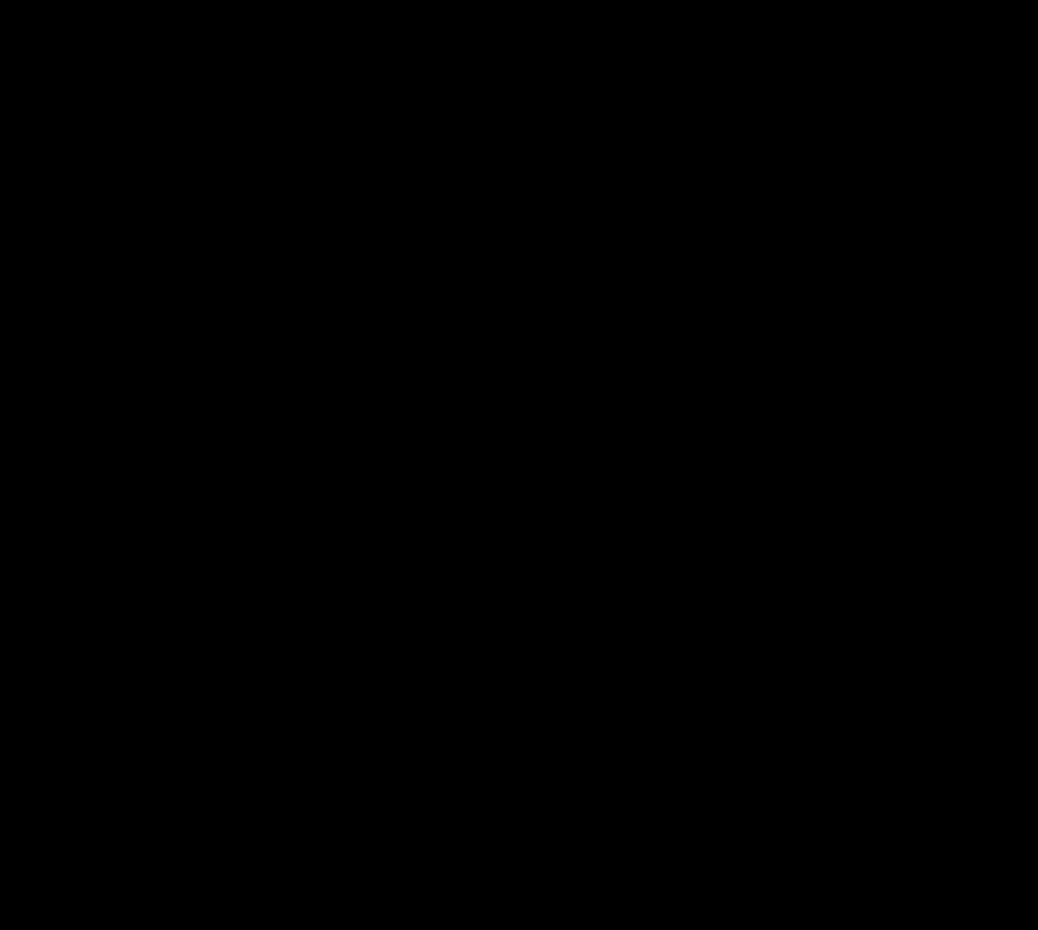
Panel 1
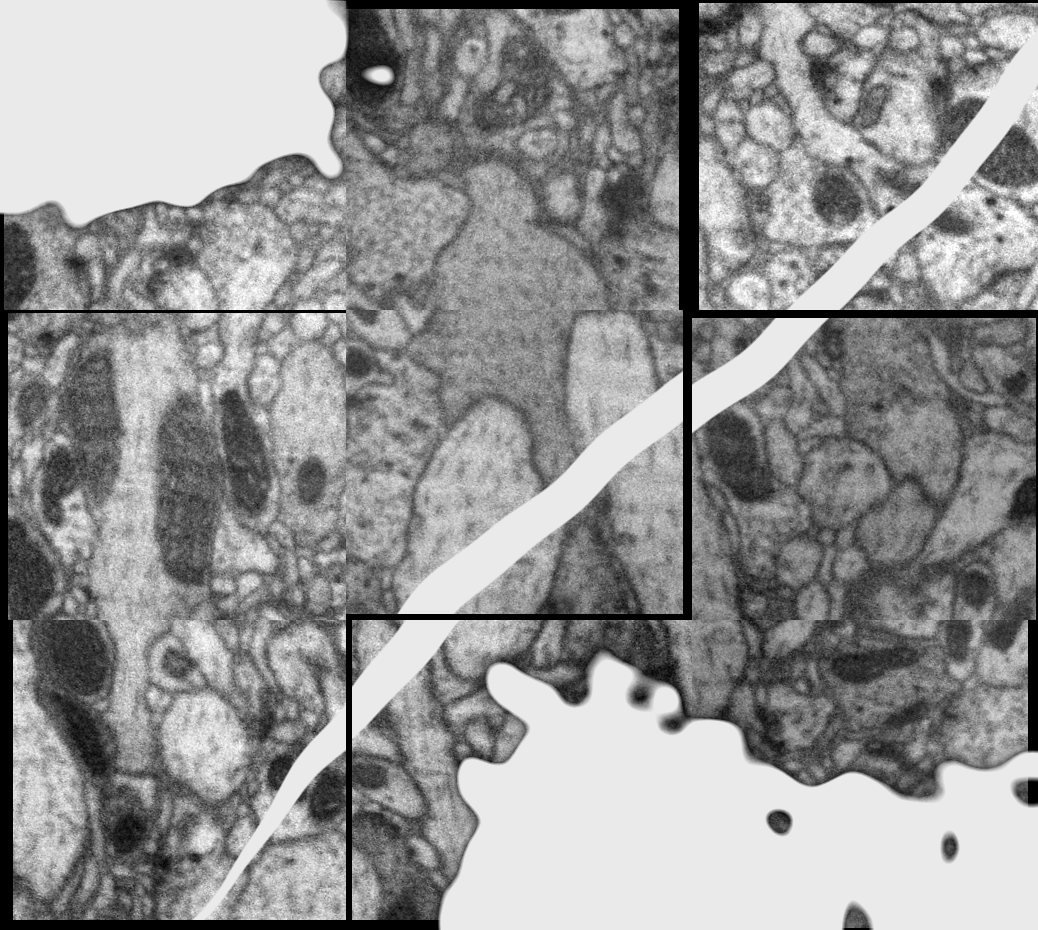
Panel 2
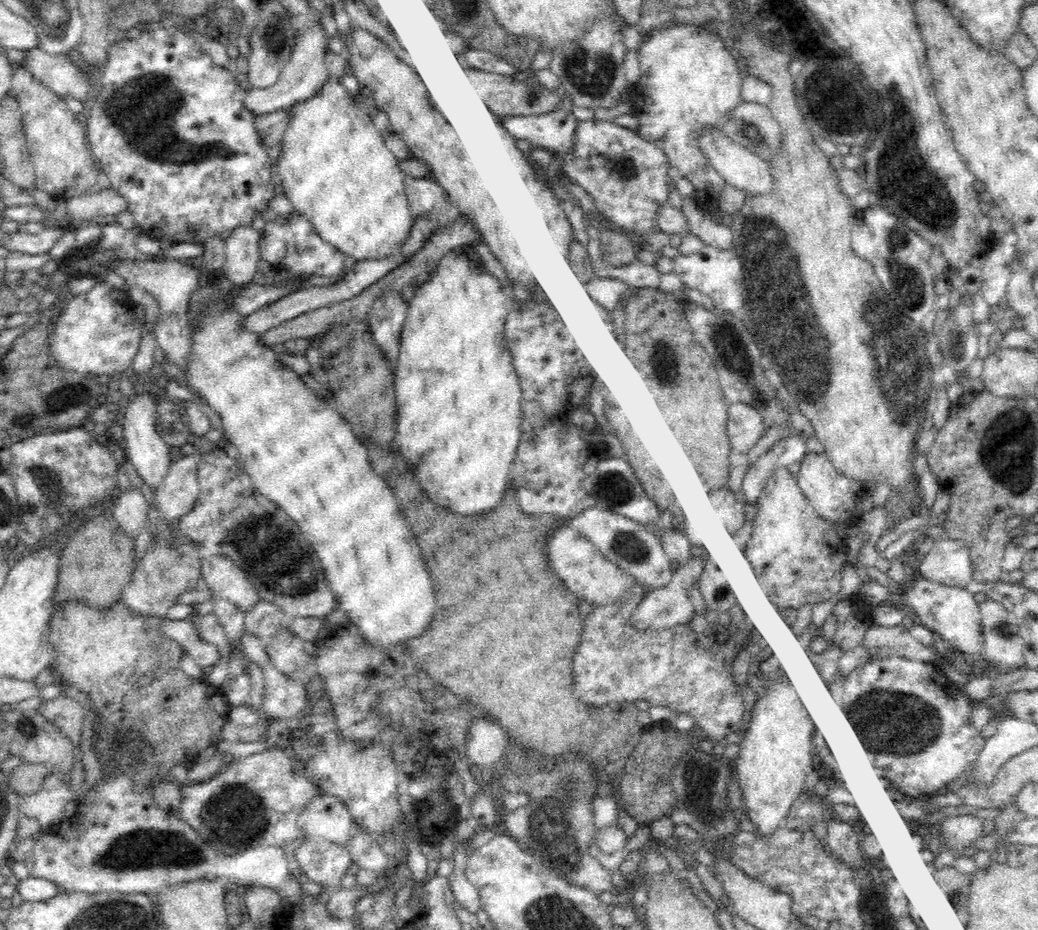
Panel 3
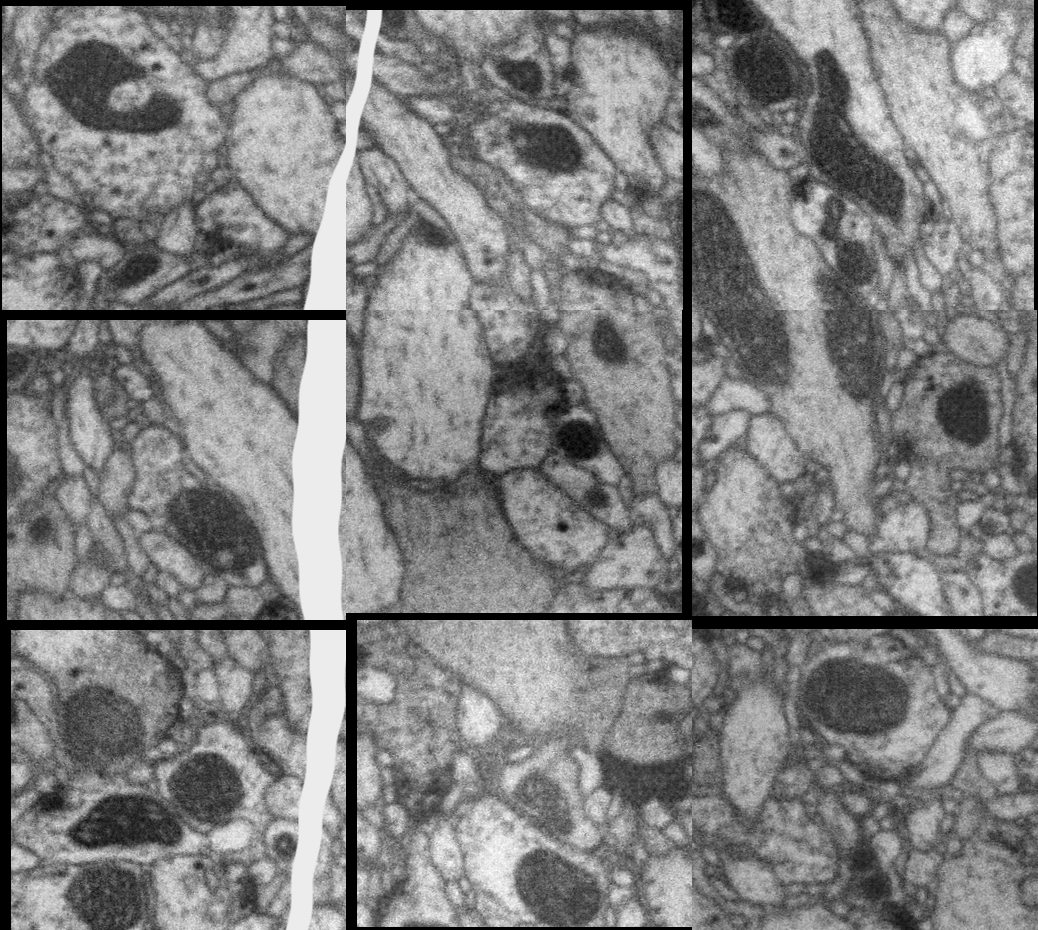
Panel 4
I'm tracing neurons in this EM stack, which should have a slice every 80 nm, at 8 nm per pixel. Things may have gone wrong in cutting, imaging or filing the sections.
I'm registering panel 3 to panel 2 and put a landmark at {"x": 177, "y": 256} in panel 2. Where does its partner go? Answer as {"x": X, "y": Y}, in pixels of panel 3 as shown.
{"x": 854, "y": 521}

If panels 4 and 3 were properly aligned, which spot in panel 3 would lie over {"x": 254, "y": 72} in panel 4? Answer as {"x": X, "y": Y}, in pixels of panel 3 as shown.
{"x": 310, "y": 106}

